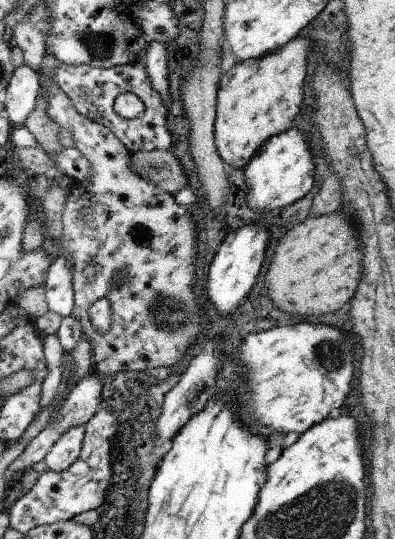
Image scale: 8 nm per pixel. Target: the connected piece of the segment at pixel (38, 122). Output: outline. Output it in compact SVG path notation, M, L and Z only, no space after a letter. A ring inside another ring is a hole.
M40 89L38 99L36 100L30 115L27 115L24 126L34 134L48 154L59 154L65 147L60 144L58 133L62 130L61 125L53 120L47 112L49 101L46 99L46 91Z

